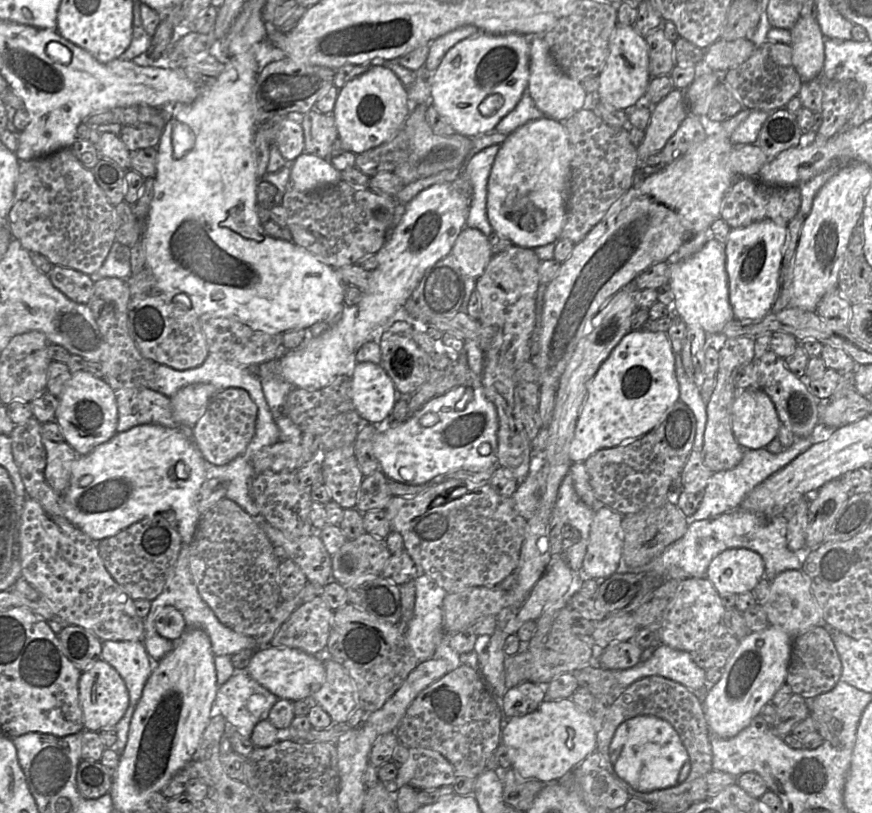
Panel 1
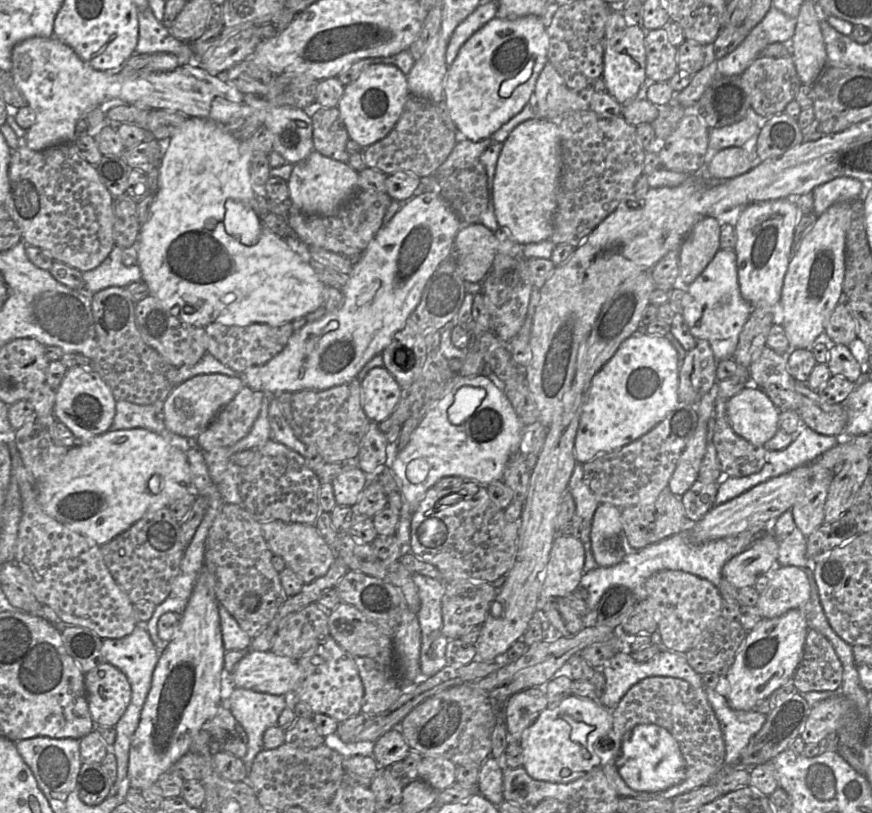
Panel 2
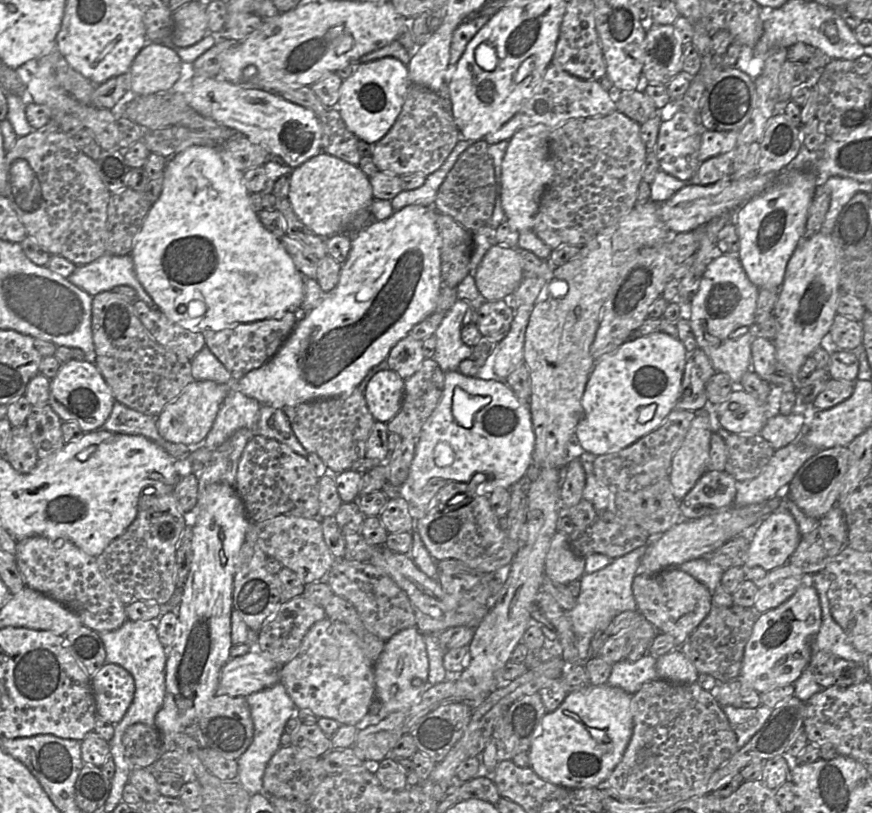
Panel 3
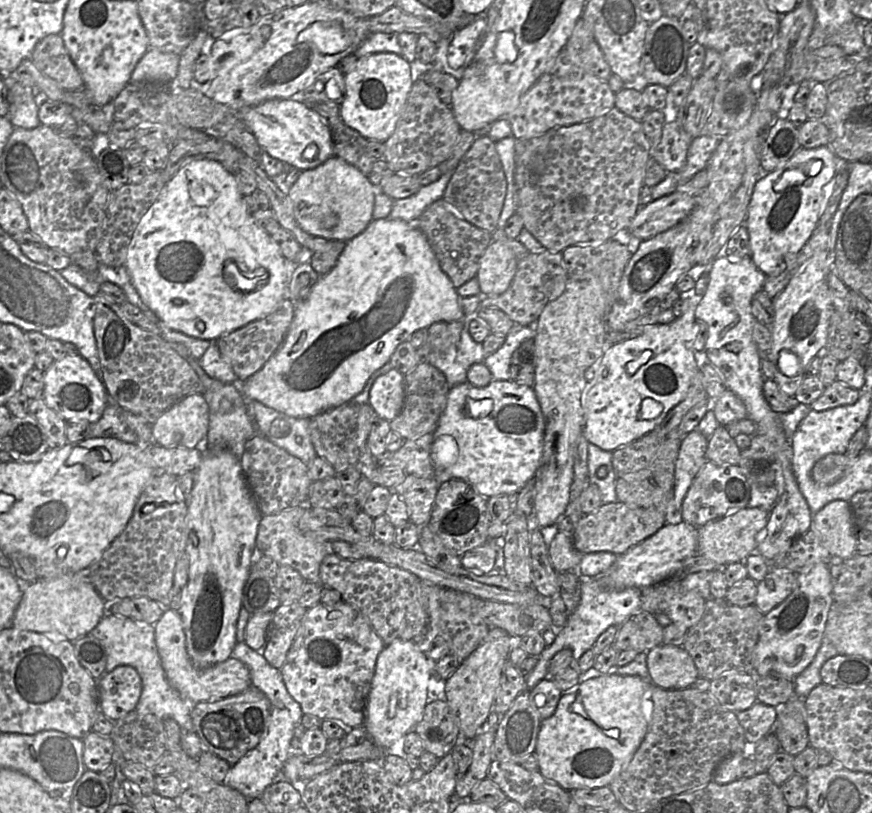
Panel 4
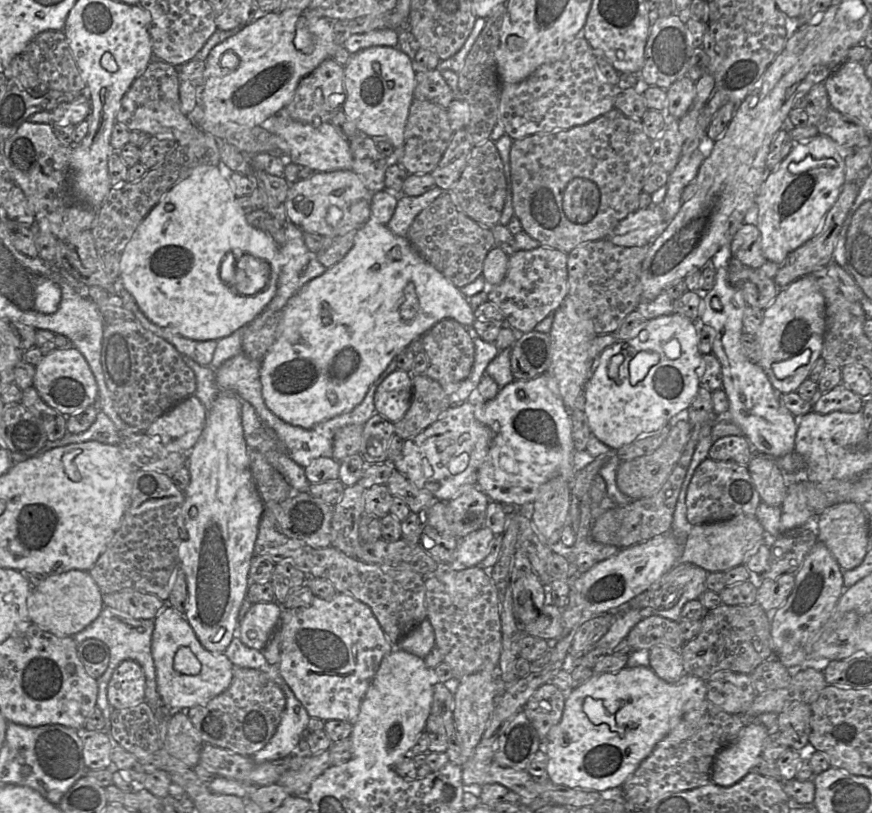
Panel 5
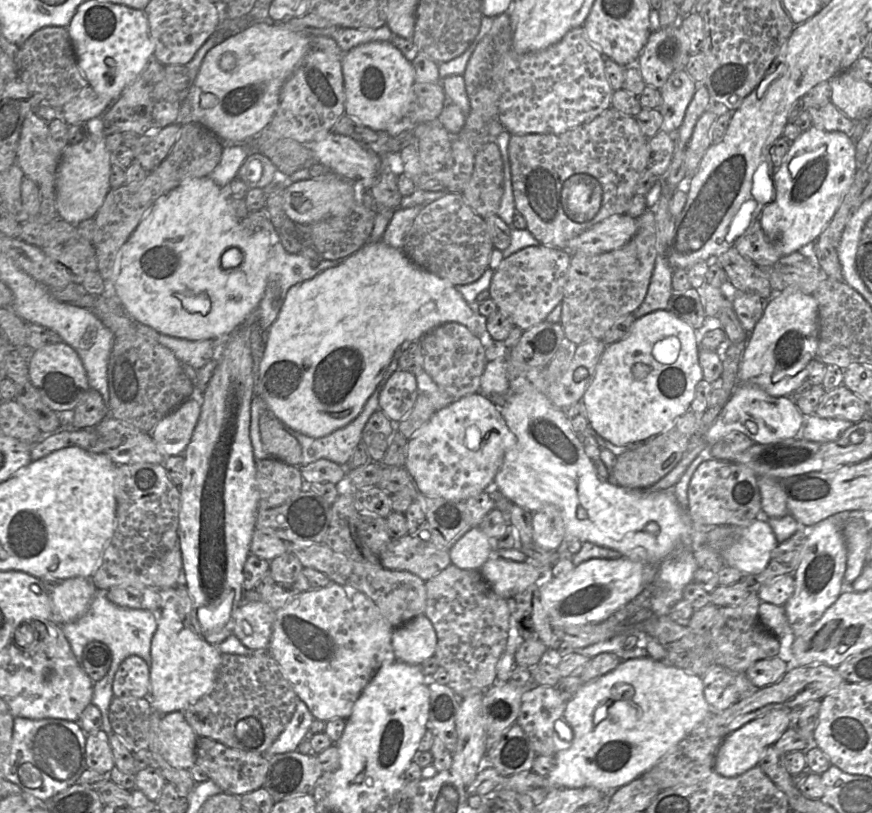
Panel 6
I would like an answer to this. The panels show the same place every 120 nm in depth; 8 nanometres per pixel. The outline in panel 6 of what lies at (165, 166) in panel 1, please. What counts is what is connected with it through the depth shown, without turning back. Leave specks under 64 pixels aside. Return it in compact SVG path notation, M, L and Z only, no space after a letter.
M209 176L194 178L159 197L148 209L118 251L113 285L126 313L136 322L175 338L214 340L232 334L260 304L267 286L269 252L273 246L269 231L262 229L247 234L242 229L216 182Z

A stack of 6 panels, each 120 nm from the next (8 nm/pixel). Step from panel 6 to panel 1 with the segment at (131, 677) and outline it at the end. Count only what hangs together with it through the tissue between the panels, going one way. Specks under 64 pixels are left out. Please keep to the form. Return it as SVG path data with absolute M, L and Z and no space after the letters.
M100 659L81 672L78 688L85 730L99 732L102 729L115 728L129 706L128 689L119 673Z

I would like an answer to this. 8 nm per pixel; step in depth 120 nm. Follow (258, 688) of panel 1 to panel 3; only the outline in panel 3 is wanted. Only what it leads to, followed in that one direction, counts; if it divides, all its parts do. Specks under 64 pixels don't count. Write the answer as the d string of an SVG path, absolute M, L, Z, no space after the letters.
M281 681L245 698L254 724L254 735L248 749L237 759L237 781L250 795L254 795L263 791L263 775L267 764L276 751L282 747L280 738L284 733L285 725L291 717L296 716L299 708L295 705Z

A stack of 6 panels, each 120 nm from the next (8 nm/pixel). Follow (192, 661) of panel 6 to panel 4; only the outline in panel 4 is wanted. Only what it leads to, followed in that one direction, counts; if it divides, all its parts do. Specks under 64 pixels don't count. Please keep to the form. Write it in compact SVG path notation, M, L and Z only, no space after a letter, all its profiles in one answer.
M166 608L160 619L154 624L155 643L162 667L171 686L180 696L195 705L200 702L223 699L237 695L251 686L248 667L240 660L230 656L226 661L208 668L197 668L193 665L186 650L186 638L180 613Z

